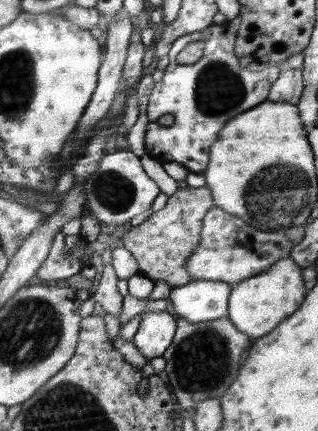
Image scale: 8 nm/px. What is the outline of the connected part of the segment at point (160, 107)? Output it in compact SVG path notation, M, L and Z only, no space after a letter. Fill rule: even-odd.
M230 20L213 24L189 35L181 36L168 52L169 66L161 81L155 82L147 109L146 154L161 164L179 162L191 173L207 170L212 145L217 141L221 128L227 120L241 112L249 111L268 100L269 91L277 81L279 68L266 71L244 71L235 53L239 22ZM193 42L205 44L203 55L194 64L178 64L177 54Z

